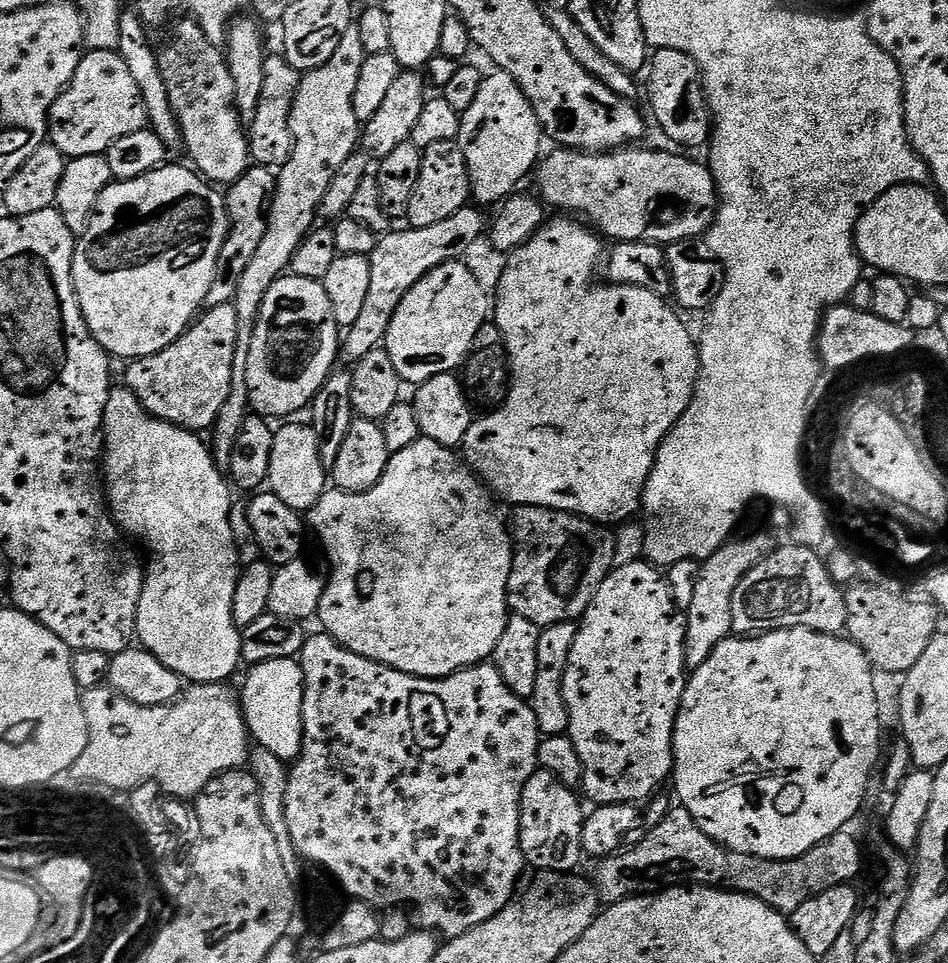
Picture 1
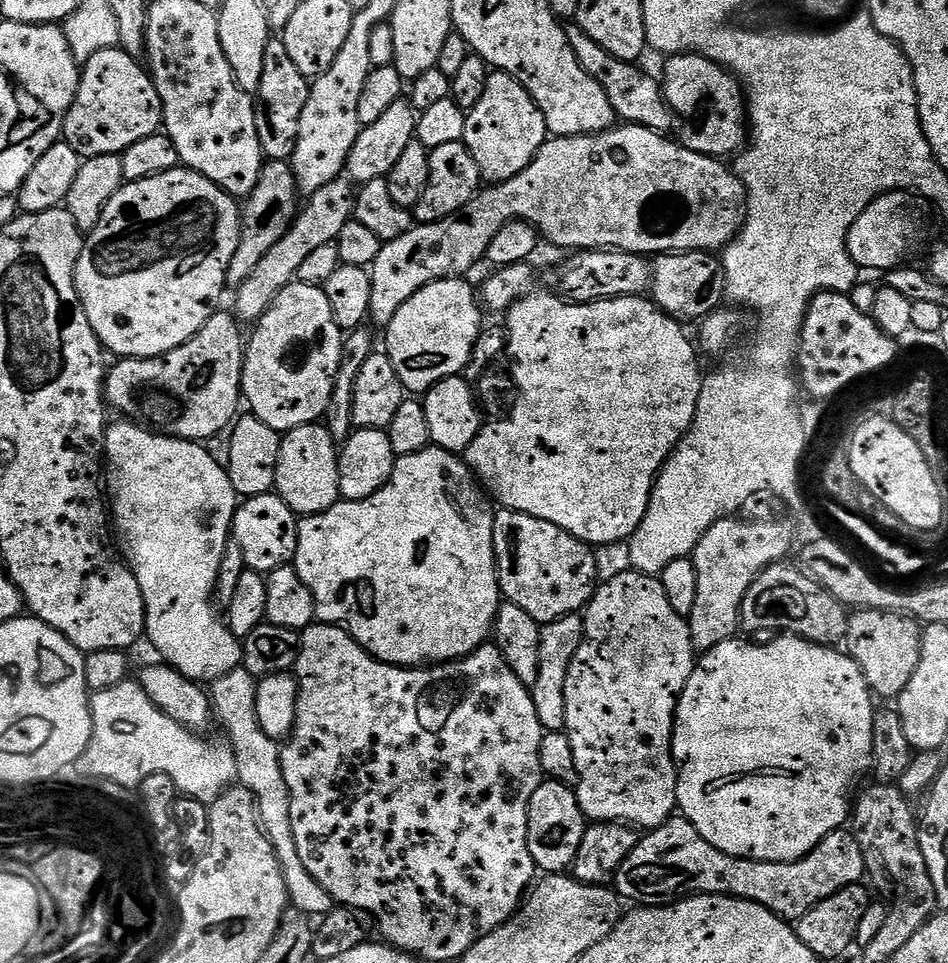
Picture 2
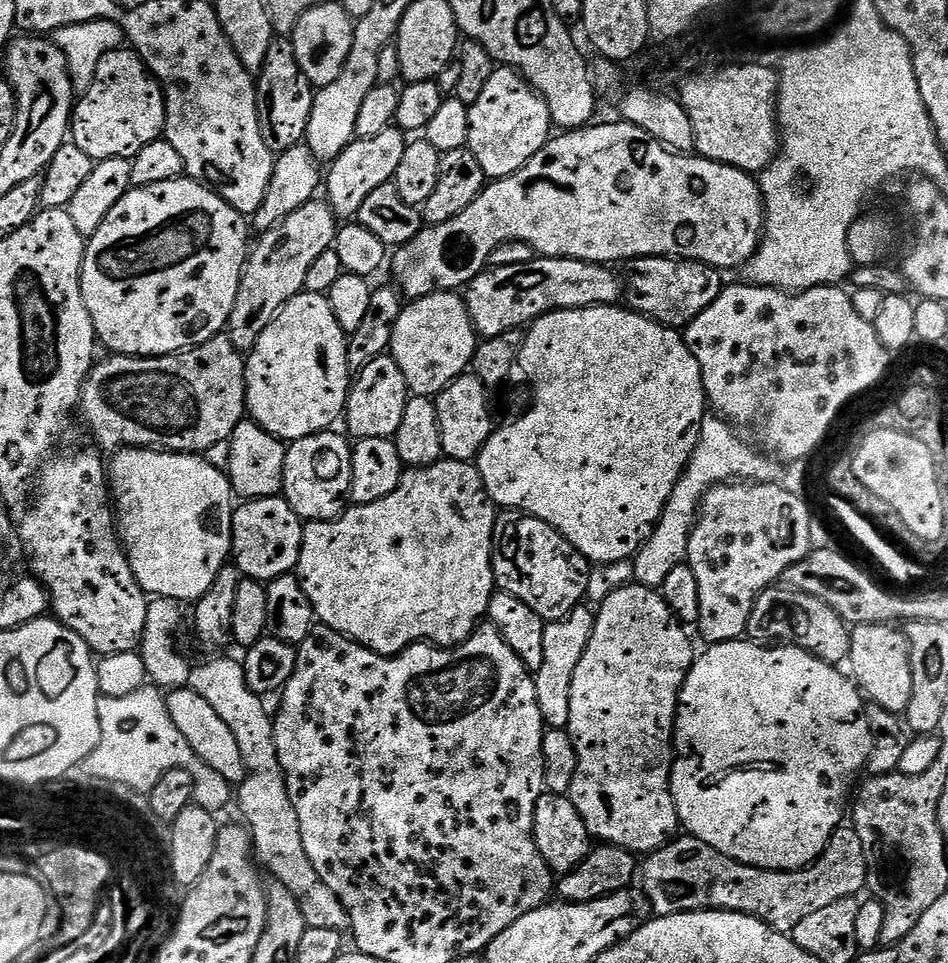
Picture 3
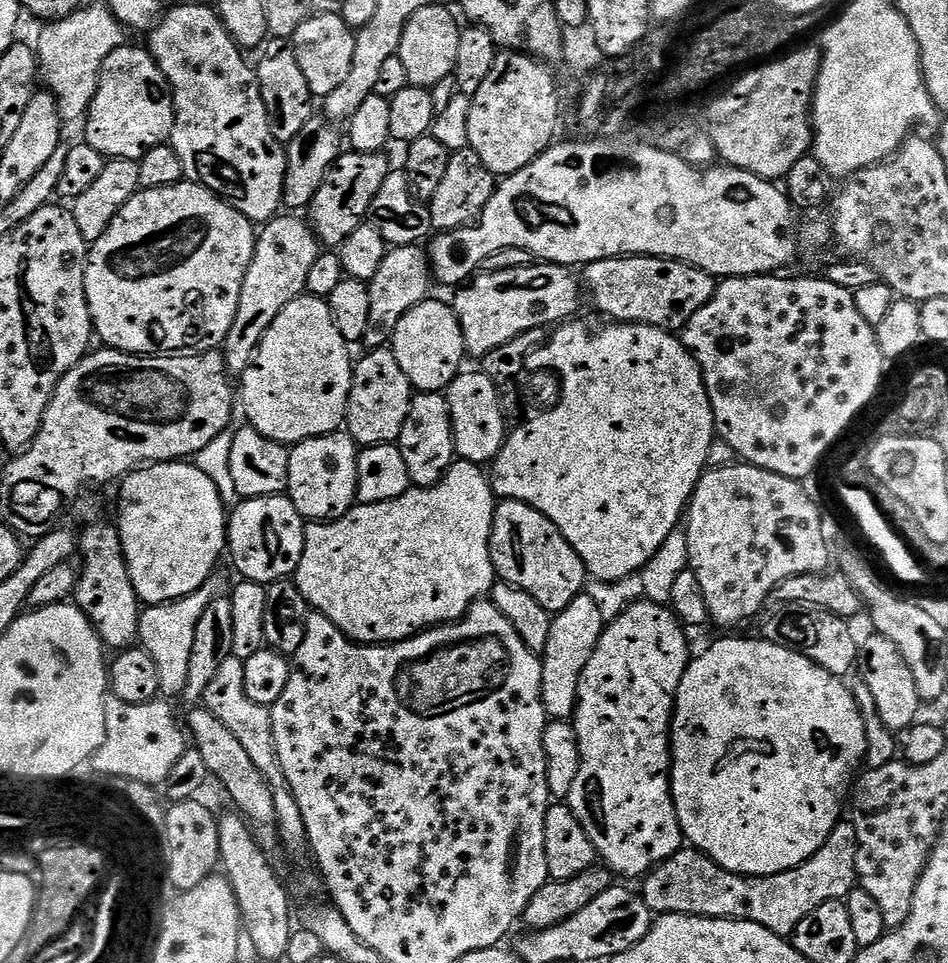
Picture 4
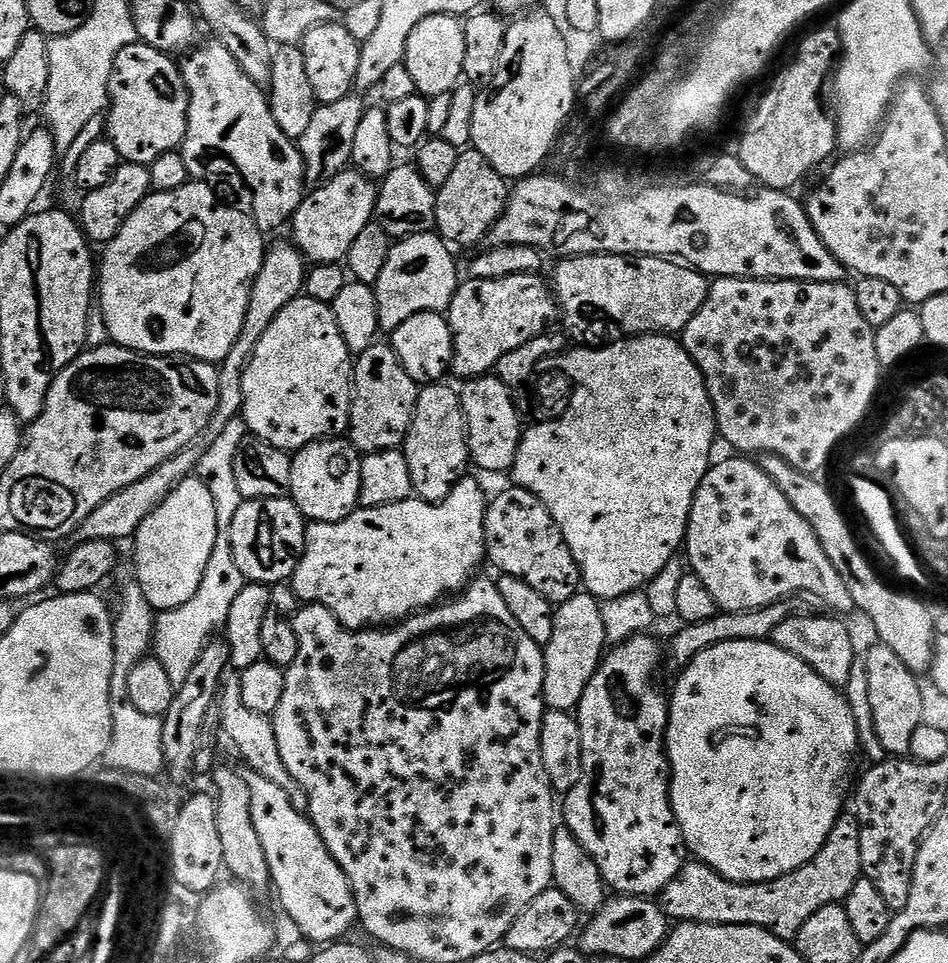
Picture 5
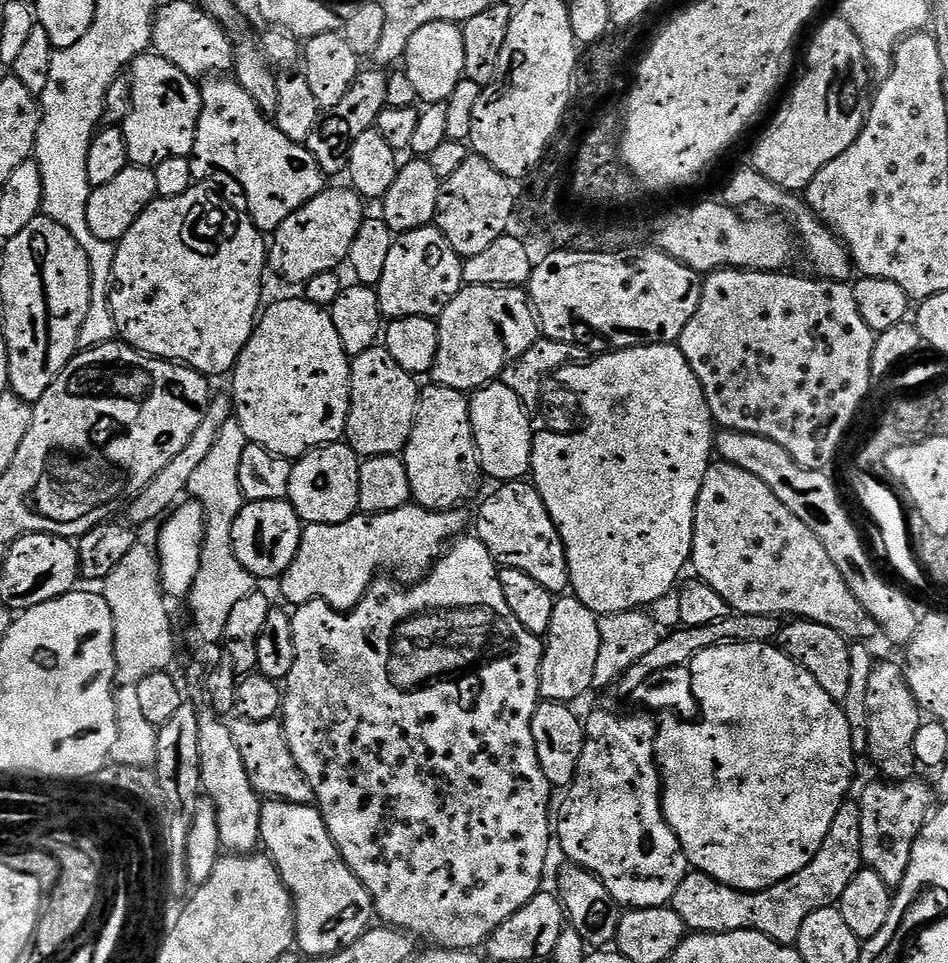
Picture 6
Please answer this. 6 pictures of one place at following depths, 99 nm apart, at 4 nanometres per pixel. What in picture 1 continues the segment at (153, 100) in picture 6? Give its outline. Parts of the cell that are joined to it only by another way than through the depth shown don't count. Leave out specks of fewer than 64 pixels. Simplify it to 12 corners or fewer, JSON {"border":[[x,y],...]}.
{"border":[[85,51],[48,116],[66,158],[149,127],[119,51]]}

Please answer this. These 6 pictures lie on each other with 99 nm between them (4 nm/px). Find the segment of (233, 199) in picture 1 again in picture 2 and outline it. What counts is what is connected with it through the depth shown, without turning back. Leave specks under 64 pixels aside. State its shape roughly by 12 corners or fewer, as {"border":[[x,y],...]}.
{"border":[[268,160],[242,204],[227,287],[254,274],[298,211],[296,175]]}

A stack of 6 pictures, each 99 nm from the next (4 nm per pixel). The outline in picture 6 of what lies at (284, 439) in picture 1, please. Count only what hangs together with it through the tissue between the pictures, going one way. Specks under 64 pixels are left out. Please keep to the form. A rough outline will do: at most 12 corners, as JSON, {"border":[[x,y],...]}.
{"border":[[344,442],[293,463],[287,501],[305,525],[357,515],[361,457]]}

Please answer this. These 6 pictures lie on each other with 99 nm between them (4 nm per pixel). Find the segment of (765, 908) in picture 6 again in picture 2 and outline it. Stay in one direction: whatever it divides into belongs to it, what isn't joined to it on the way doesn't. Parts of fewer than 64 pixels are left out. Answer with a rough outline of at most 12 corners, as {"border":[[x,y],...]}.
{"border":[[683,815],[637,839],[614,888],[663,908],[736,896],[795,922],[866,876],[831,832],[800,860],[731,856]]}

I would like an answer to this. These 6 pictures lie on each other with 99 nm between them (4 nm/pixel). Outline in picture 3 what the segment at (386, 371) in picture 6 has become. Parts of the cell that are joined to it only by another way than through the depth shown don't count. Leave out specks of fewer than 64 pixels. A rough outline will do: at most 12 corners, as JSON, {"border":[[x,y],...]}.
{"border":[[391,354],[355,373],[353,441],[393,439],[409,395]]}

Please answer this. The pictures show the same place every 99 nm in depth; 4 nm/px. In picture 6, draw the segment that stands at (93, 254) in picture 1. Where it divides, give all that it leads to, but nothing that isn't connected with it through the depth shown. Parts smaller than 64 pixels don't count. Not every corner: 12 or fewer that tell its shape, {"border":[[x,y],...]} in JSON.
{"border":[[207,183],[116,244],[119,339],[215,378],[269,245]]}

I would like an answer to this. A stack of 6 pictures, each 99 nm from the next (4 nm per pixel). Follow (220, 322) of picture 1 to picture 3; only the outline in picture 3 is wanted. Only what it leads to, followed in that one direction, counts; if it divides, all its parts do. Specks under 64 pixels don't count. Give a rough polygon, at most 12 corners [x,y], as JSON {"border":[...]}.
{"border":[[221,334],[93,363],[79,411],[101,449],[204,454],[246,416]]}

